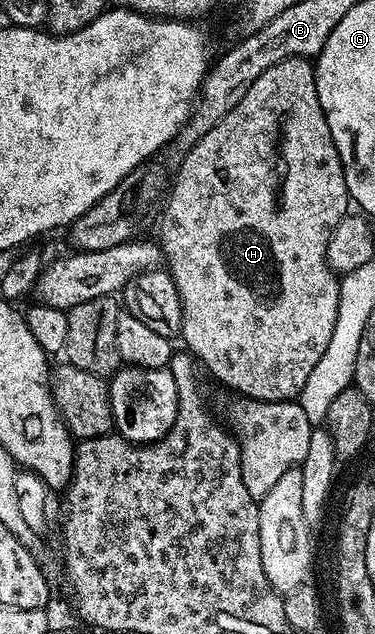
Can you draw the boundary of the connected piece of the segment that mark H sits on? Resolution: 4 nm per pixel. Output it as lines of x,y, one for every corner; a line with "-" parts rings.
285,59
272,69
264,69
256,81
252,81
252,89
244,93
244,101
232,109
218,122
200,141
190,146
189,151
181,156
182,164
178,167
178,180
170,191
170,200
166,203
166,212
162,215
162,236
160,242
165,262
172,281
180,295
182,306
182,329
180,339
186,342
185,350
199,360
226,387
238,391
239,396
248,399
262,399
264,402
297,400
304,389
304,381
308,381
312,369
316,369
316,361
324,355
328,340
332,337
332,329
336,325
336,309
332,305
322,305
322,291
338,291
339,276
329,269
323,269
326,246
330,240
332,229
337,223
347,218
346,206
352,200
346,182
344,169
336,151
290,151
286,143
330,143
332,133
328,129
328,121
324,117
324,109
320,109
320,101
316,93
316,77
314,63
310,59

